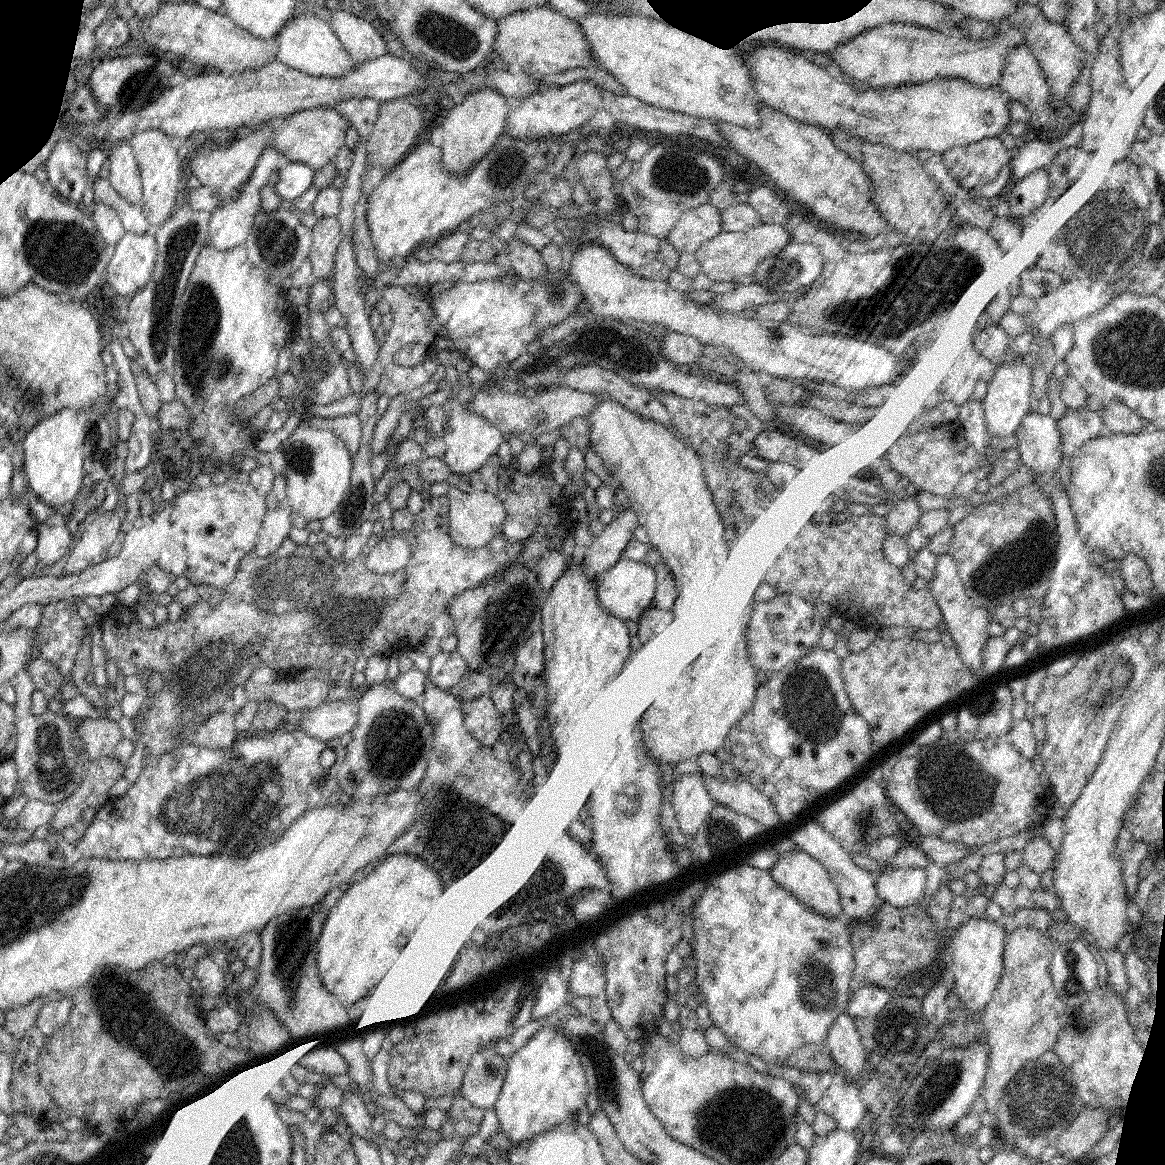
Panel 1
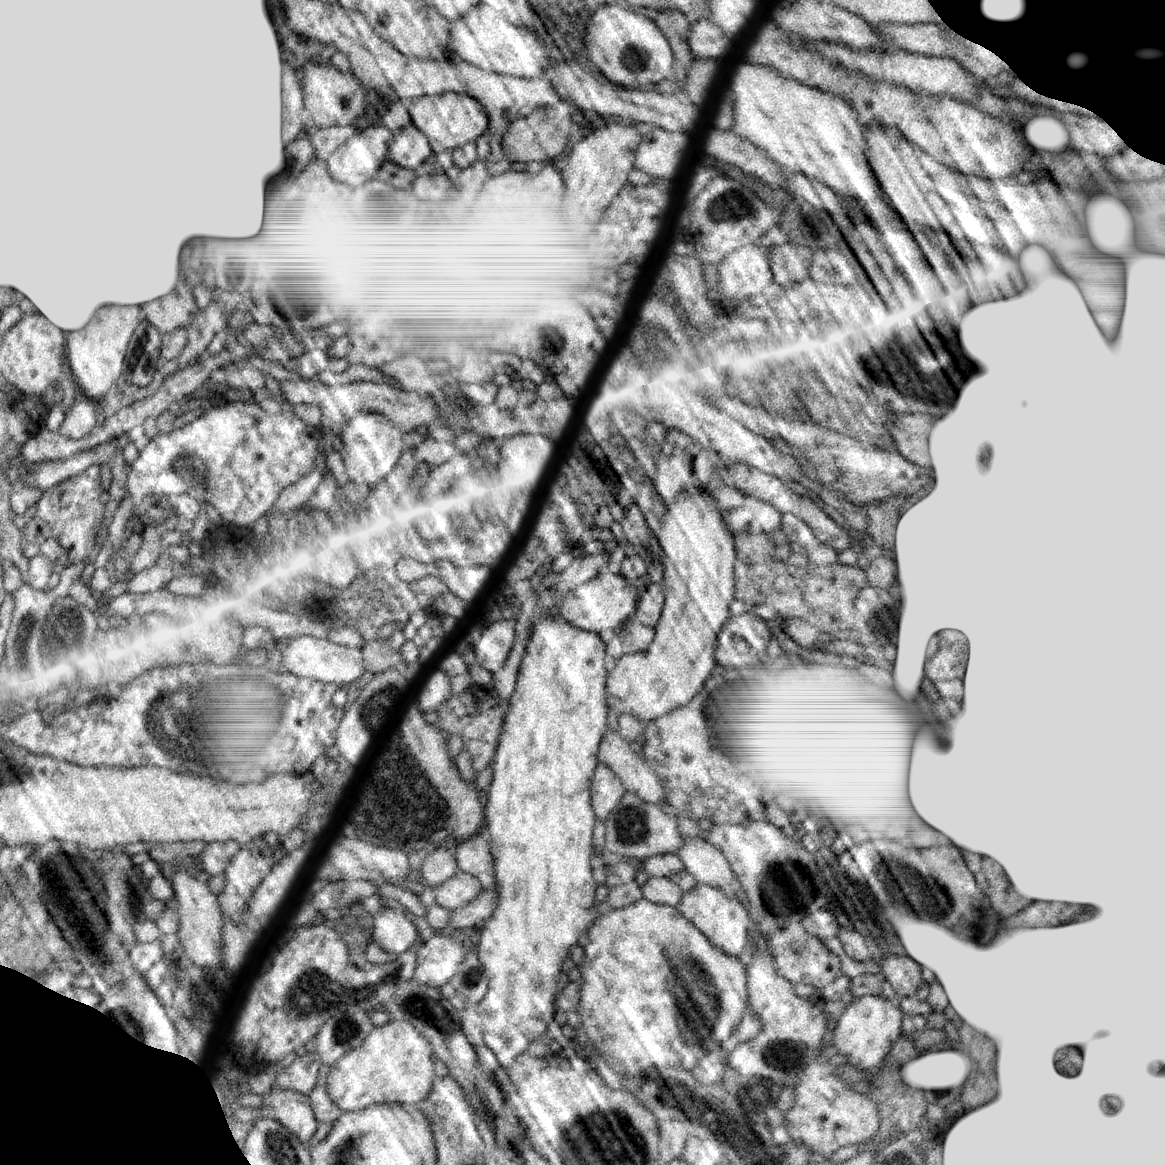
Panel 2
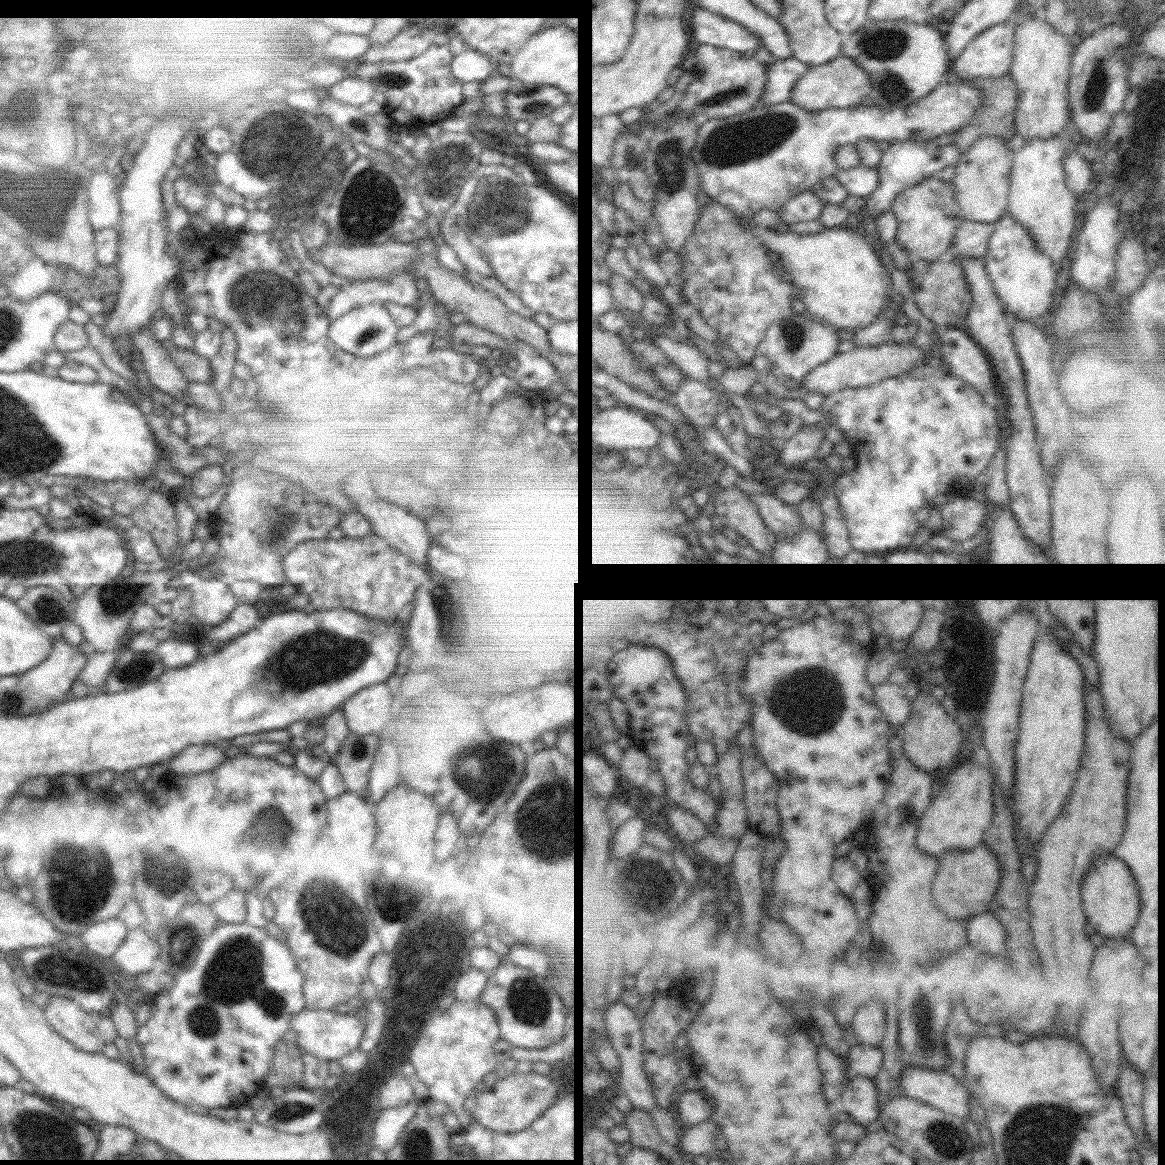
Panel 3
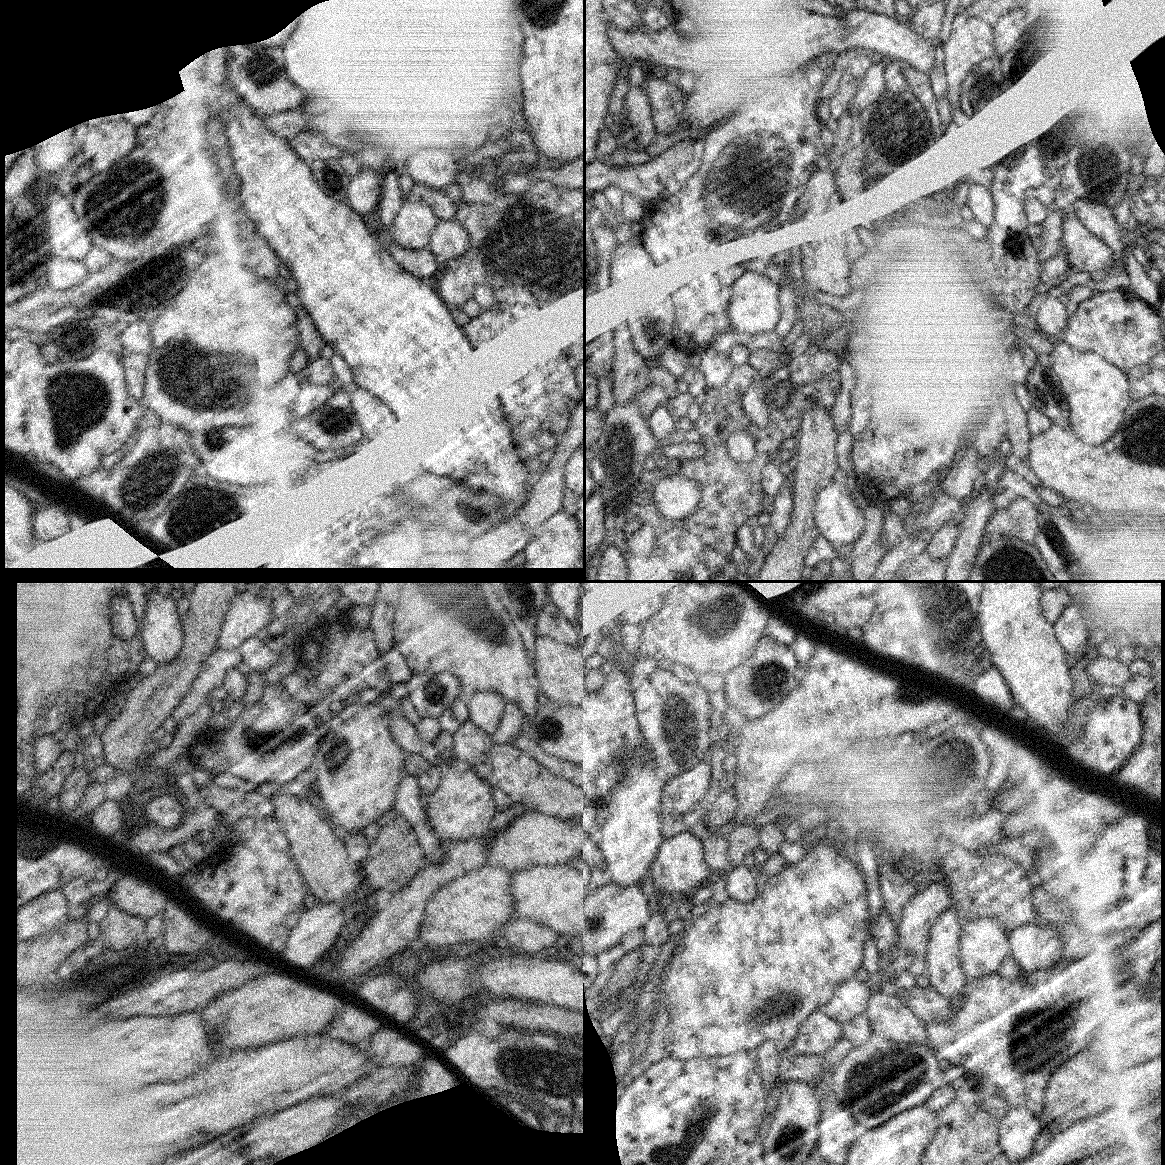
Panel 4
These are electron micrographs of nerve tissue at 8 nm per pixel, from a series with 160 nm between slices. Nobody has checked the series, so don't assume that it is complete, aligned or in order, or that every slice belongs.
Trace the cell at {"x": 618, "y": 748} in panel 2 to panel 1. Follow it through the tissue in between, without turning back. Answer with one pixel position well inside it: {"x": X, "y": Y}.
{"x": 742, "y": 795}

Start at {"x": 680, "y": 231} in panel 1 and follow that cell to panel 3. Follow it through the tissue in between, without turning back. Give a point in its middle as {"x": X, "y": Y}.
{"x": 899, "y": 608}

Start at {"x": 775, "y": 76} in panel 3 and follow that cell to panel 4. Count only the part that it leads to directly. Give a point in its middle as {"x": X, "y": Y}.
{"x": 550, "y": 623}

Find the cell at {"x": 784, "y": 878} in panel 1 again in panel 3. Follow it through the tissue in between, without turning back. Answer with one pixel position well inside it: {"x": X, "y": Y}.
{"x": 351, "y": 831}

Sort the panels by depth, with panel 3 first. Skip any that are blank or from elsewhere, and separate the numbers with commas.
3, 4, 2, 1

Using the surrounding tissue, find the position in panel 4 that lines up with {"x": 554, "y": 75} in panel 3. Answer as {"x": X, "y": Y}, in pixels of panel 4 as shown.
{"x": 1070, "y": 387}

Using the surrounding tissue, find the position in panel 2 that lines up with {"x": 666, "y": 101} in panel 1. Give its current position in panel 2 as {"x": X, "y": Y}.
{"x": 755, "y": 128}

